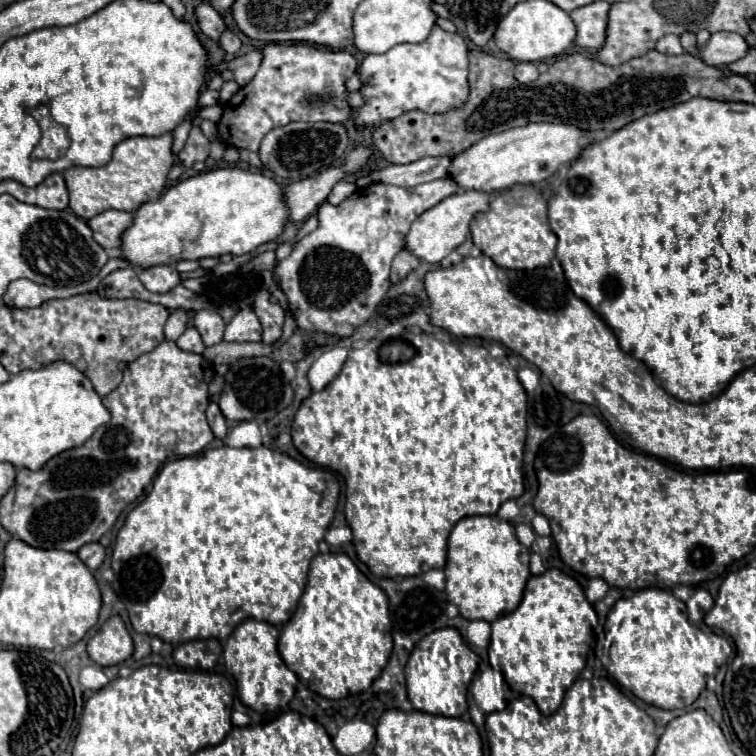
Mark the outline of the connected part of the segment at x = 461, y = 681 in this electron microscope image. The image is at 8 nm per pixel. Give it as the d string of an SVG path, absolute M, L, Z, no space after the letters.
M454 627L438 629L420 639L406 663L408 699L412 701L414 709L424 713L440 713L444 717L460 717L466 713L466 693L472 677L477 673L479 660Z

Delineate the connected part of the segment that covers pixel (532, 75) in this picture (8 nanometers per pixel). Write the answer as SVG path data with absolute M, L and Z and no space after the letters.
M518 63L516 65L516 79L520 83L530 83L530 81L536 81L538 77L538 69L534 63Z

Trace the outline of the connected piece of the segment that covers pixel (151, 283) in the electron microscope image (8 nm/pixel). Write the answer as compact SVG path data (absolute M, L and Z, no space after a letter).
M154 265L154 267L140 269L138 277L140 277L142 285L154 293L166 293L180 283L178 271L170 265Z

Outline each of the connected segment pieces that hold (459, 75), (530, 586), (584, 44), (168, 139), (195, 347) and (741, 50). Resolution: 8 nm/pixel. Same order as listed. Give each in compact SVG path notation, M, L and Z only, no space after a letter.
M438 25L432 27L428 39L424 43L404 43L396 45L382 55L366 55L366 59L358 67L358 75L362 81L360 95L364 97L364 105L356 109L356 129L362 131L366 127L378 127L398 115L420 109L426 113L442 113L454 107L462 107L468 99L468 45L458 33L448 33Z
M548 569L542 575L530 577L524 589L524 599L516 611L502 615L491 623L491 638L488 650L490 665L502 671L506 683L512 691L528 695L536 701L538 709L544 715L552 715L566 693L566 689L578 679L580 671L586 665L586 655L595 642L595 628L599 625L597 614L586 599L584 589L572 577L560 569Z
M596 1L574 9L570 17L576 23L576 45L588 51L598 51L606 41L606 25L608 25L608 1Z
M164 133L160 137L130 137L124 139L122 143L116 145L114 155L108 165L104 167L70 167L66 169L64 181L70 193L70 209L82 217L82 219L92 219L102 211L108 209L120 209L120 211L130 211L134 213L142 203L146 201L156 201L160 193L166 187L166 175L170 167L174 165L174 153L172 153L172 133Z
M188 327L180 339L176 341L176 345L182 349L182 351L188 351L188 353L204 353L204 343L202 343L202 337L200 333L194 329L194 327Z
M712 33L710 39L704 45L698 45L698 57L712 67L730 65L738 59L742 59L748 51L748 45L742 35L738 33Z

